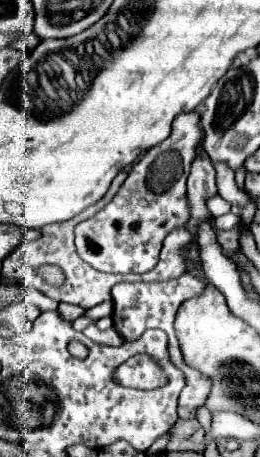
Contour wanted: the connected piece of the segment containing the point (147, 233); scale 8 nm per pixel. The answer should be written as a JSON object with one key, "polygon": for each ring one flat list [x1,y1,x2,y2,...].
{"polygon":[[199,112,179,114,173,120,169,138,155,148,149,148,149,152,133,164,115,198,93,218,83,220,75,228,77,254,89,266,107,274,145,274,157,264,165,236,175,228,185,226,189,220,185,184,199,140]]}

